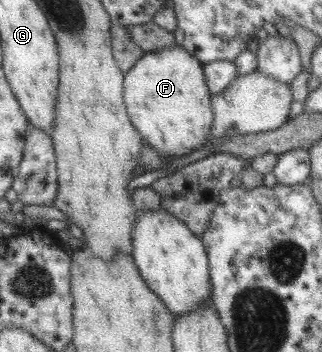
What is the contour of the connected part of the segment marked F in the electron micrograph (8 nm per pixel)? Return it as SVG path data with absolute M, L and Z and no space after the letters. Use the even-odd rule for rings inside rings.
M180 45L149 51L124 73L122 98L131 125L153 151L171 158L200 149L210 135L212 107L203 63Z

